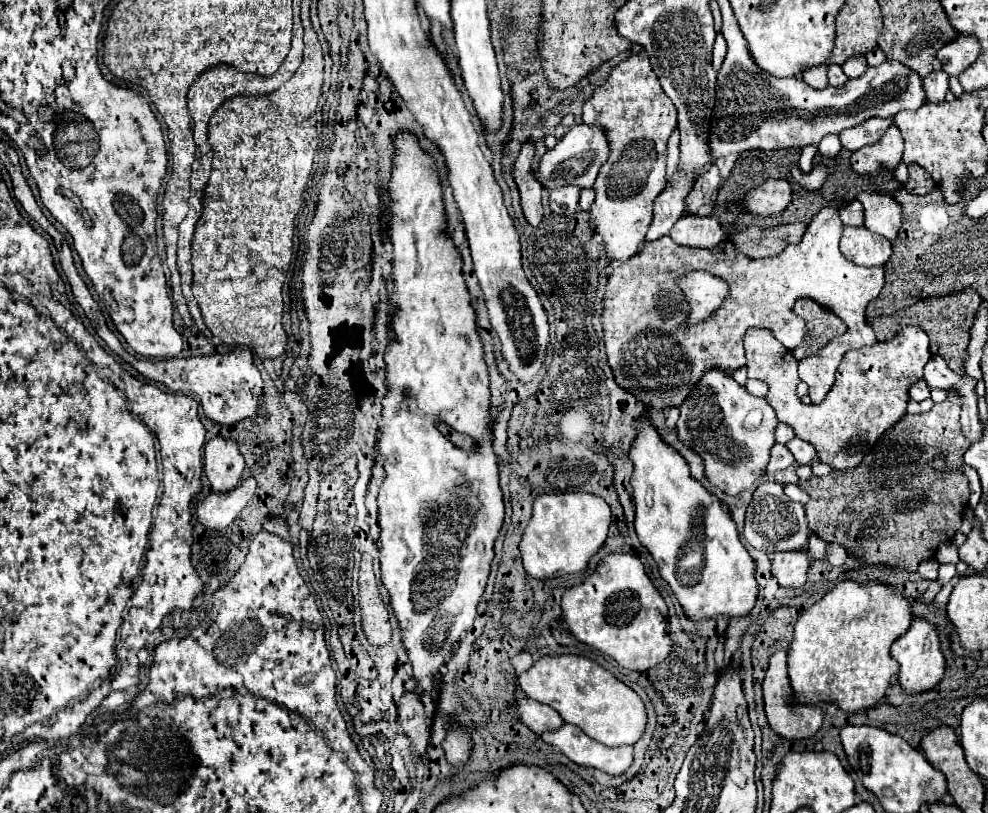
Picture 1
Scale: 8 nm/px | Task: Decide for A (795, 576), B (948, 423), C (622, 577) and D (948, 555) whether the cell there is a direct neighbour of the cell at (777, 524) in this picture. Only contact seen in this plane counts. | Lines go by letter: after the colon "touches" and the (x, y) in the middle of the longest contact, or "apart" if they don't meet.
A: touches (789, 550)
B: touches (806, 520)
C: apart
D: apart

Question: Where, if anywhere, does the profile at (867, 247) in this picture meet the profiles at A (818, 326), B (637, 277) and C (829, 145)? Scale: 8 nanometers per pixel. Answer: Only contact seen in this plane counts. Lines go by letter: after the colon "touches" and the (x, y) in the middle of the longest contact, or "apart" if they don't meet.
A: apart
B: touches (851, 260)
C: apart

